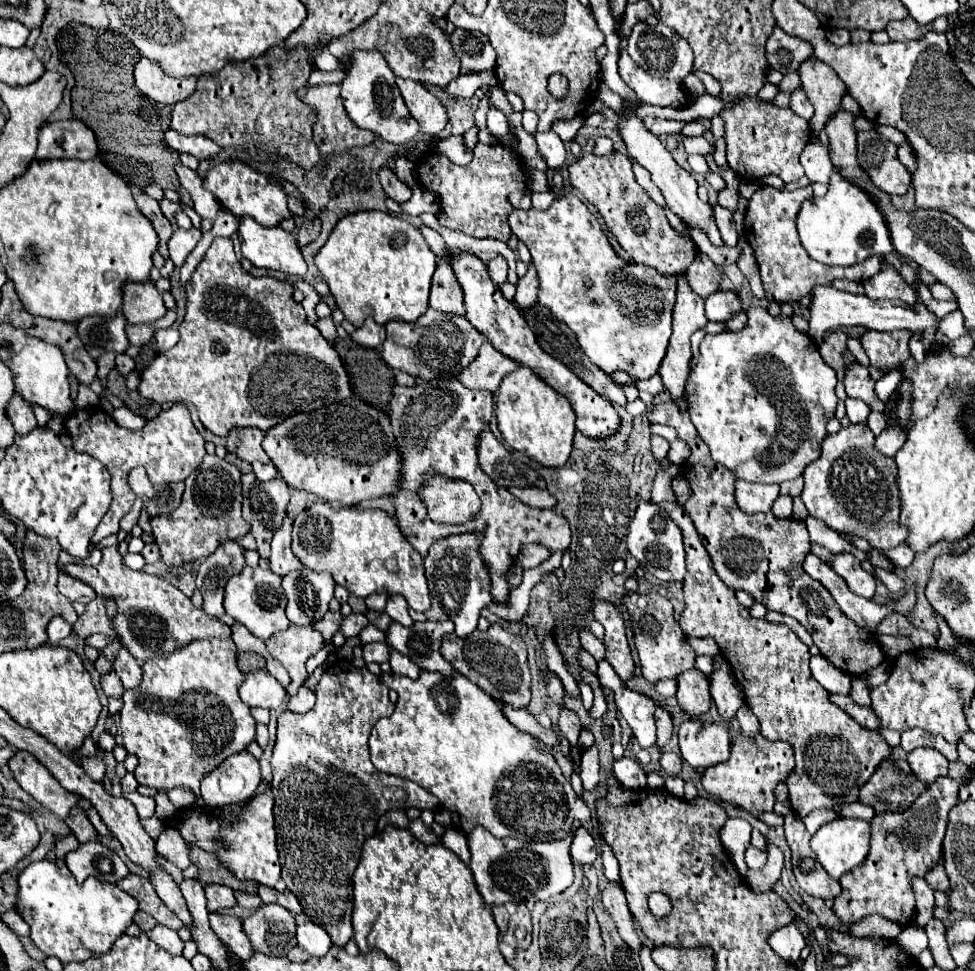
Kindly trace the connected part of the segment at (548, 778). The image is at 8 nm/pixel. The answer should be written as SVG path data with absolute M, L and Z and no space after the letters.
M420 672L418 680L410 680L406 676L398 676L398 674L382 674L382 680L388 688L398 692L398 702L396 702L396 710L390 718L382 718L374 724L372 734L370 734L370 758L372 764L376 766L376 770L386 772L386 774L394 774L394 776L404 776L416 784L420 784L422 788L426 788L430 794L434 794L442 806L446 806L450 810L452 816L452 826L462 830L462 832L470 832L476 826L484 826L488 832L492 832L496 838L518 838L518 840L562 840L566 838L566 834L570 832L570 828L574 826L574 822L580 822L582 826L592 828L590 822L590 808L586 806L586 802L582 800L582 796L578 796L572 790L570 780L564 778L564 774L560 772L560 766L554 758L548 758L546 748L542 742L538 742L534 736L520 732L518 728L514 728L508 718L502 714L498 702L488 696L484 690L480 690L476 684L468 682L468 678L464 678L462 674L456 674L454 678L444 678L442 674L436 672Z

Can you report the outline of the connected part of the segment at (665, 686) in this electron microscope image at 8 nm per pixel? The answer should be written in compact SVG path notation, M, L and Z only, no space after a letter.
M664 680L664 682L658 682L658 684L656 684L656 690L658 690L660 696L672 698L672 696L676 696L676 680Z

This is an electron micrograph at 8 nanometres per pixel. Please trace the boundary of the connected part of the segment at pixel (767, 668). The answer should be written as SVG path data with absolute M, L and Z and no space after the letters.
M672 464L668 470L658 470L658 476L654 480L652 488L652 502L662 506L672 514L672 520L680 526L684 534L684 546L686 546L686 578L684 578L684 612L678 620L682 632L688 638L714 638L720 654L728 660L732 666L732 672L744 692L746 704L752 708L752 712L760 720L760 732L768 740L786 740L794 748L796 756L796 766L792 776L788 778L786 786L790 792L790 806L792 810L802 818L814 808L832 808L834 804L850 804L858 800L860 786L872 776L876 766L890 756L890 746L888 742L874 730L862 728L856 720L852 720L844 710L840 710L838 704L830 700L830 692L812 676L808 668L808 646L800 642L800 638L784 624L774 624L768 622L766 618L754 618L746 606L742 606L736 600L736 590L726 586L714 572L712 560L706 554L706 548L700 542L700 536L696 534L696 528L692 526L692 520L684 514L684 508L676 502L676 496L672 492L672 478L680 474L680 468Z

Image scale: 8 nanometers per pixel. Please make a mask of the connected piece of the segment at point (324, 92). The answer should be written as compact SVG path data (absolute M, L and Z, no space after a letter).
M322 84L322 86L304 86L298 90L298 98L318 110L318 120L314 124L314 142L318 144L318 150L322 156L330 156L332 152L342 152L348 146L366 146L372 144L374 136L368 130L358 128L346 114L342 100L340 100L340 88L336 84Z

